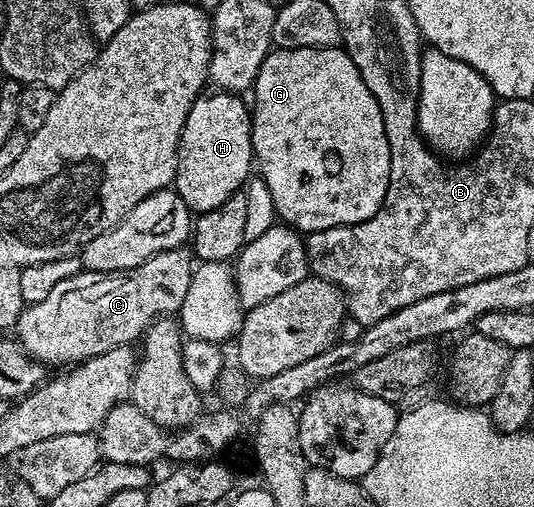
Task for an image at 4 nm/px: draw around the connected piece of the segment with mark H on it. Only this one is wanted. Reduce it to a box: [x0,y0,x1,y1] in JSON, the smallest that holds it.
[173,91,255,214]

